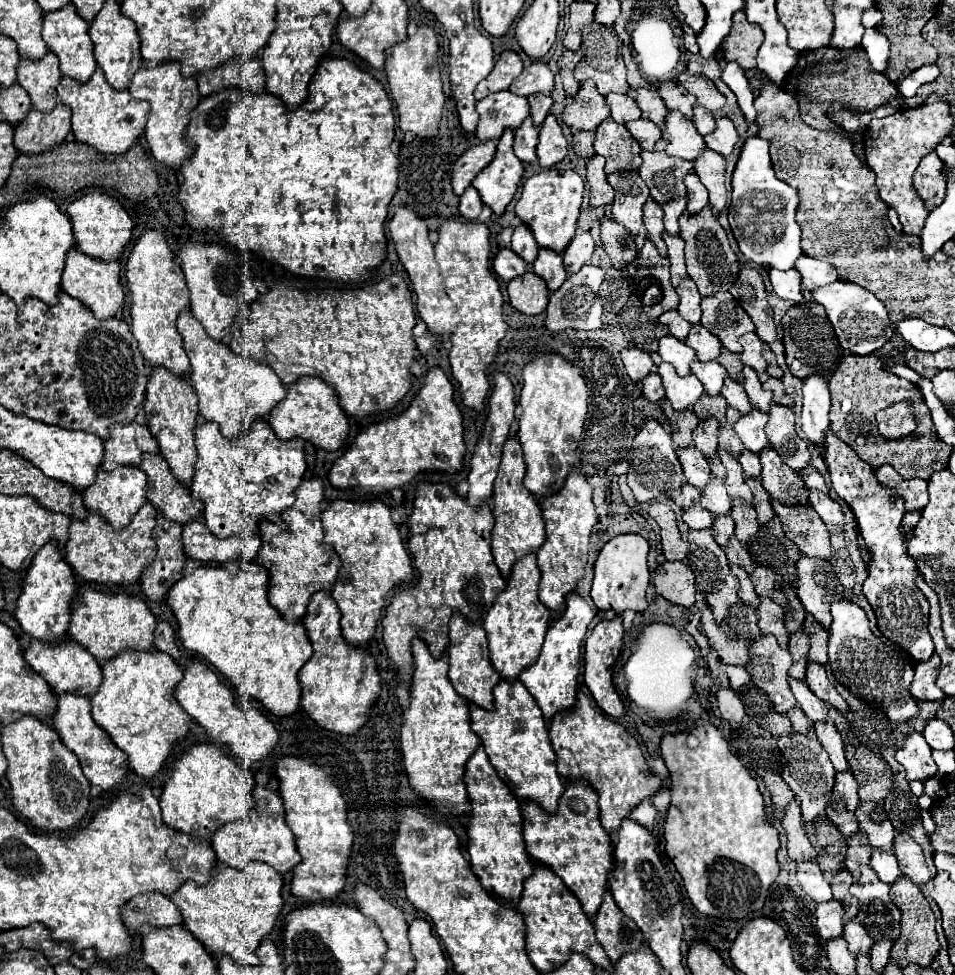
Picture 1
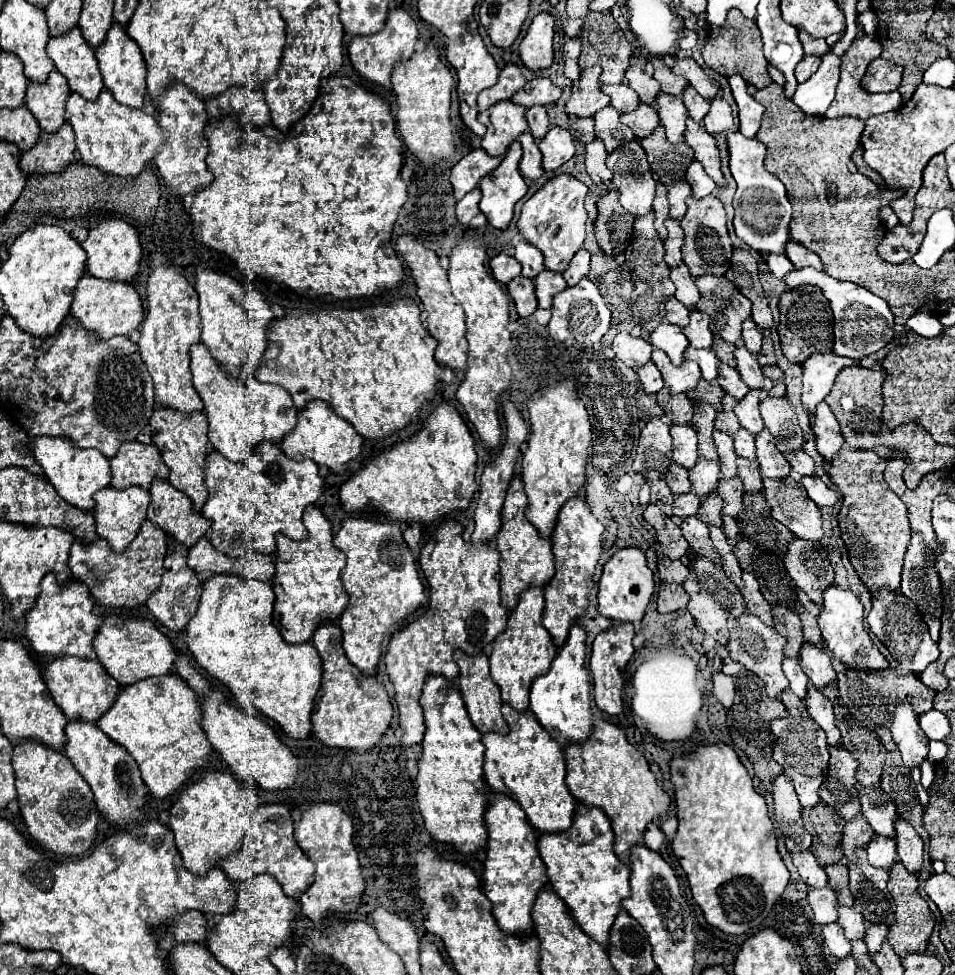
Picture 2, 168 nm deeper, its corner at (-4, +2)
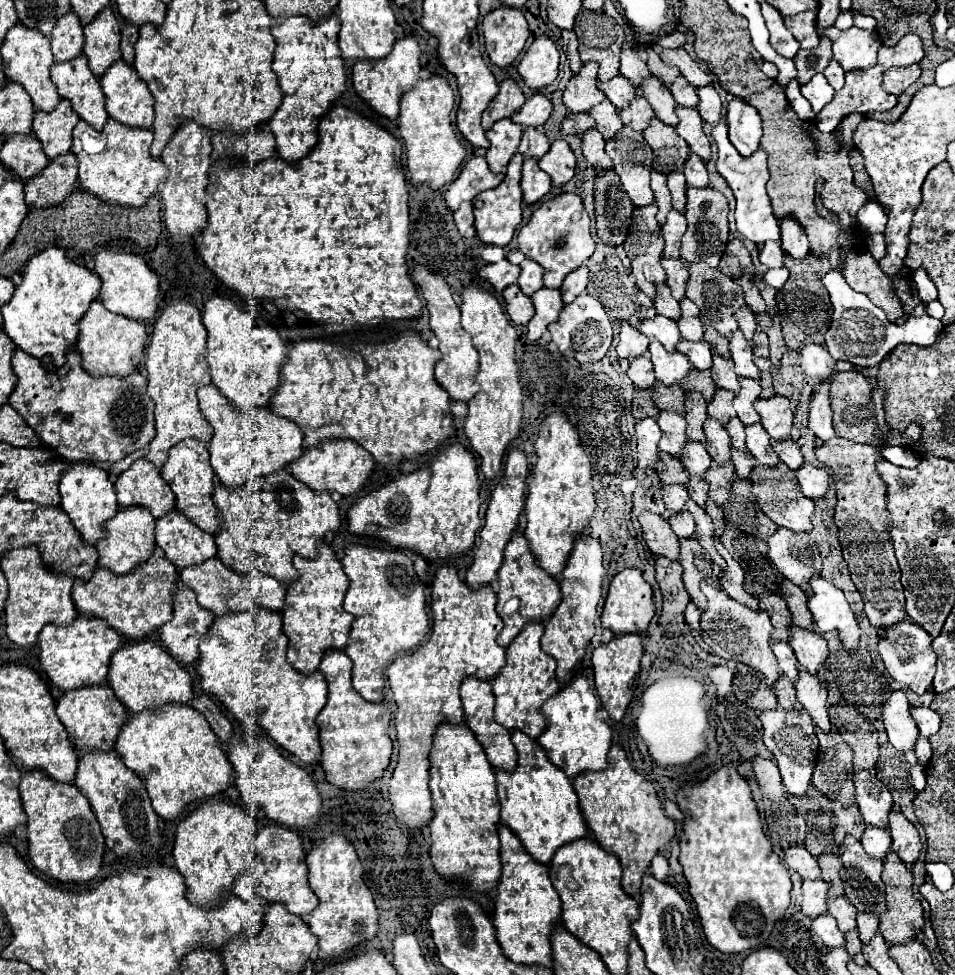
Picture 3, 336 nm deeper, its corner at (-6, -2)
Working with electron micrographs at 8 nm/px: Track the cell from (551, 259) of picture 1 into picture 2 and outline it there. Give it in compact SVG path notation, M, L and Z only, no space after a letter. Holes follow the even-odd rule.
M544 270L534 278L536 296L538 296L538 308L550 308L552 298L566 288L566 280L558 272Z

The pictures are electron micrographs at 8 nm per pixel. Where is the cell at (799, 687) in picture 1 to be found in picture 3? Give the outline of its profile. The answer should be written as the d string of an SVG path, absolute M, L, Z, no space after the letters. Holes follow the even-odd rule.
M774 642L772 650L778 658L778 666L780 666L782 674L788 676L792 682L796 682L798 680L798 668L796 668L798 660L796 660L796 654L792 652L790 644L788 642Z

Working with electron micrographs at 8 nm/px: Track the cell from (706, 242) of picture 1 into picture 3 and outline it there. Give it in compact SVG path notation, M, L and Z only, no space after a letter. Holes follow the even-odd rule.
M688 188L686 196L688 204L684 216L688 220L688 230L682 236L680 256L686 264L706 262L710 268L718 268L728 244L728 200L712 188Z

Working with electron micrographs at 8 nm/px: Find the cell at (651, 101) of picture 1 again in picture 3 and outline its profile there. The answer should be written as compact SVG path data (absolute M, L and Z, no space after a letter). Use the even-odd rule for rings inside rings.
M624 50L622 52L622 56L620 56L620 74L626 76L628 80L632 80L632 84L636 88L640 88L642 82L652 76L646 62L640 60L636 50Z

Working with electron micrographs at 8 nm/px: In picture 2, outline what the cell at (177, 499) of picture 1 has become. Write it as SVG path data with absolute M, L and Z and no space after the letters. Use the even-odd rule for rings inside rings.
M154 480L150 496L152 504L148 508L148 520L178 544L190 548L208 534L210 522L202 514L196 514L192 500L168 480Z

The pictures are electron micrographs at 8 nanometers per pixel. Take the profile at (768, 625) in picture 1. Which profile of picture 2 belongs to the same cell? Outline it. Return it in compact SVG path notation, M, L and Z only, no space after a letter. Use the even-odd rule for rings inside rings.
M742 572L742 586L740 586L740 592L744 596L744 602L748 606L748 610L752 614L756 614L764 624L772 626L774 624L774 618L772 618L772 608L770 604L764 600L764 596L760 594L760 588L758 588L758 582L756 578L750 574L750 572Z

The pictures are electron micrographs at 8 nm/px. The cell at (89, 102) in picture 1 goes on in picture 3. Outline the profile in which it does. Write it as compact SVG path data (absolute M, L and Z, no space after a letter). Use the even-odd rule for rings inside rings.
M108 118L104 128L98 132L80 120L74 128L72 150L78 158L78 180L80 186L98 196L100 200L112 200L120 206L144 206L154 196L168 176L168 168L162 158L152 158L150 144L154 132L150 128L130 128L114 118Z

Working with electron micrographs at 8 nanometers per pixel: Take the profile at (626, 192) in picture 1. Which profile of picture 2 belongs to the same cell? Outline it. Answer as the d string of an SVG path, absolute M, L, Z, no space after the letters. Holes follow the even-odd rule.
M634 140L630 144L624 144L622 148L616 148L616 152L608 154L608 168L612 170L614 178L612 182L620 190L620 204L632 214L632 216L644 216L652 210L652 200L656 192L656 182L650 176L646 152L640 146L640 140Z

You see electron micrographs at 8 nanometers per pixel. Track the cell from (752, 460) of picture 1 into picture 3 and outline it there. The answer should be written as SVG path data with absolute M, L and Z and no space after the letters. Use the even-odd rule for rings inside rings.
M732 418L726 424L726 430L732 436L732 446L738 450L746 450L746 426L738 418Z

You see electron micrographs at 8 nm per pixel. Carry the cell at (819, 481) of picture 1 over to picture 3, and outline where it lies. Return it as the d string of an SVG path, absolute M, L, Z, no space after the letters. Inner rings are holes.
M784 440L784 444L776 444L772 442L774 452L780 456L780 460L790 468L790 470L798 470L804 464L804 456L798 448L798 444L794 440Z

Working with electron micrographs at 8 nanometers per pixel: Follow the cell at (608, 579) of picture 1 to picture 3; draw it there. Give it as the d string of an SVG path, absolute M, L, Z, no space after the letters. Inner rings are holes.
M626 568L618 572L608 588L604 612L602 612L602 626L612 630L614 634L640 634L648 628L650 620L654 618L654 602L652 602L652 586L644 580L638 568Z

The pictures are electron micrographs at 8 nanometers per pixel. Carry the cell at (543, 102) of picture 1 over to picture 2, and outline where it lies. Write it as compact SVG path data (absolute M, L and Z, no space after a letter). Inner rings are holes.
M534 106L530 110L526 110L526 122L530 126L530 134L534 136L534 140L542 140L542 136L546 136L546 132L550 130L550 122L548 122L548 114L544 106Z

